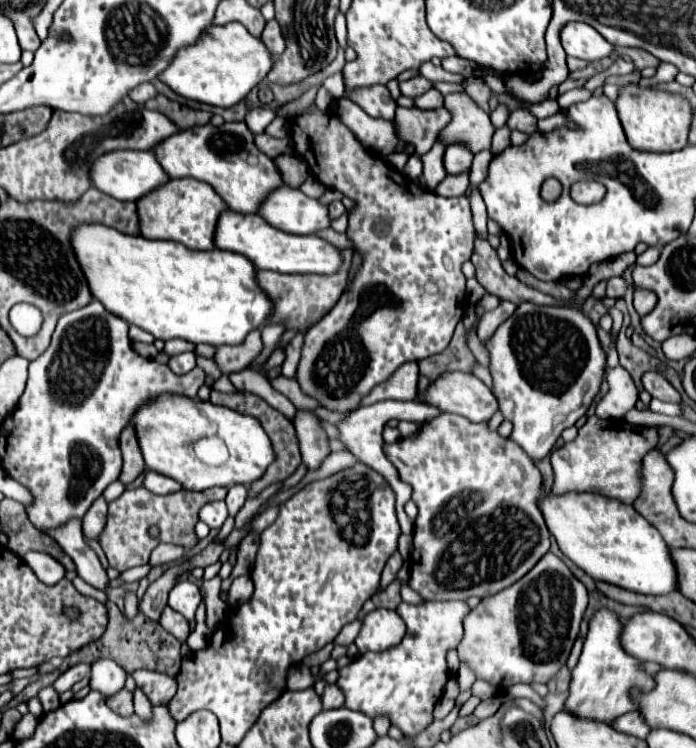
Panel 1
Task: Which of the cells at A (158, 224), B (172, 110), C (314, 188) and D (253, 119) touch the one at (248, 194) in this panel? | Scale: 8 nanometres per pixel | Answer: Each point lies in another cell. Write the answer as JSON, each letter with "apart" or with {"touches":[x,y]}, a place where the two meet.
{"A":{"touches":[205,183]},"B":{"touches":[193,126]},"C":"apart","D":{"touches":[248,127]}}

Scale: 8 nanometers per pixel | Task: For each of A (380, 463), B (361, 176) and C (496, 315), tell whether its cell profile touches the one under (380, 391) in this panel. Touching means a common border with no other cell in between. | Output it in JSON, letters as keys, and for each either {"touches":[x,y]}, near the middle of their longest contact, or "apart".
{"A":{"touches":[387,399]},"B":{"touches":[385,380]},"C":"apart"}

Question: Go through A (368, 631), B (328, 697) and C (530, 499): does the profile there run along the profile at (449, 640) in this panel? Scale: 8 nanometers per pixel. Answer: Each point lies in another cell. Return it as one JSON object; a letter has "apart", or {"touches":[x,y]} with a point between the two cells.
{"A":{"touches":[397,642]},"B":{"touches":[341,693]},"C":{"touches":[445,600]}}

